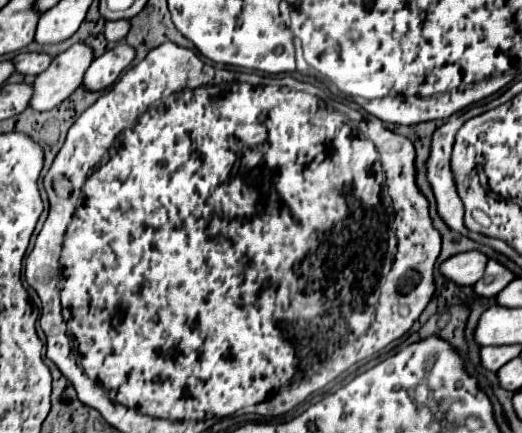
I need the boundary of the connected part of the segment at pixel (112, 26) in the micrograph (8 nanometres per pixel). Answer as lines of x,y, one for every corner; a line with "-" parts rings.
121,19
121,21
107,21
105,23
105,37
109,43
119,43
125,39
125,35
131,31
131,21

